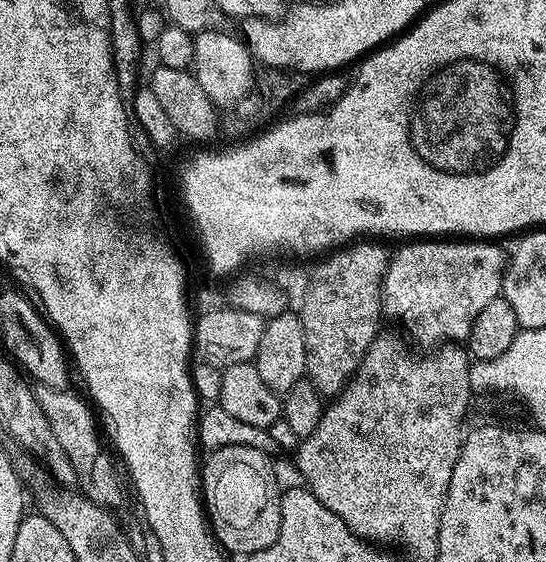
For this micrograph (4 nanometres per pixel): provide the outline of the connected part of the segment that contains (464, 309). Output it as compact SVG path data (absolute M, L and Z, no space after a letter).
M409 240L401 244L405 246L392 251L385 282L381 285L384 317L394 318L419 345L429 346L425 348L464 343L471 324L475 324L475 316L479 316L491 300L502 297L501 281L505 278L507 254L497 244L493 240Z

